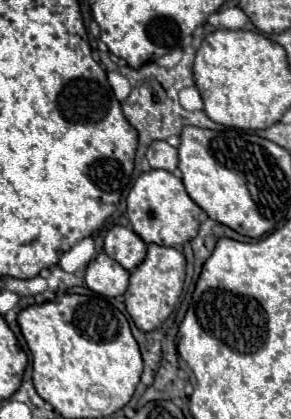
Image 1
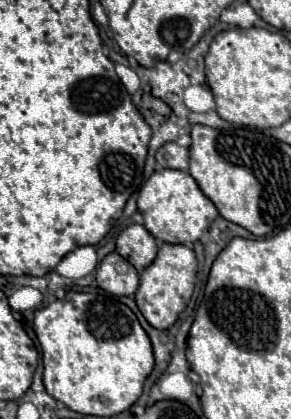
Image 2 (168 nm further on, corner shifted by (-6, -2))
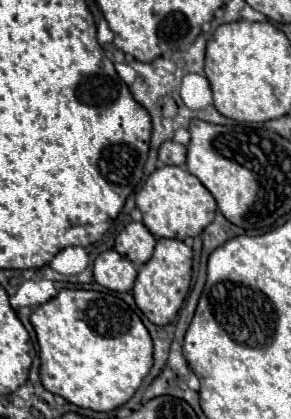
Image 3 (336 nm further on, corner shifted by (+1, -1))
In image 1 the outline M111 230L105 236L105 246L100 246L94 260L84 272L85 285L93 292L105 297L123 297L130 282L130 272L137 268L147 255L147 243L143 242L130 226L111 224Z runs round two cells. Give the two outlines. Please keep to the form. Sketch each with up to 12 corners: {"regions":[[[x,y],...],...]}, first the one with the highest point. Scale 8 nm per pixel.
{"regions":[[[111,224],[100,248],[130,273],[148,245],[130,226]],[[104,250],[84,272],[85,285],[123,297],[130,273]]]}

